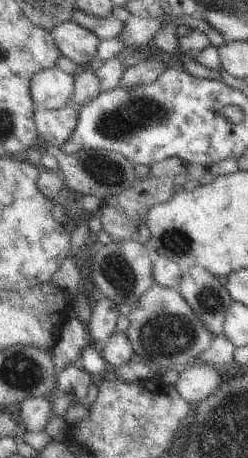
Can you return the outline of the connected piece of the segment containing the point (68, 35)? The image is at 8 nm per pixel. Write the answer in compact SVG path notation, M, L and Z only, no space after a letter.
M66 20L52 29L56 47L76 63L80 69L89 68L96 59L100 40L94 33L80 27L72 20Z

